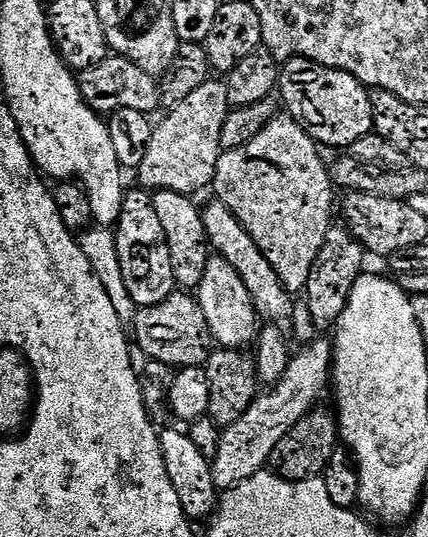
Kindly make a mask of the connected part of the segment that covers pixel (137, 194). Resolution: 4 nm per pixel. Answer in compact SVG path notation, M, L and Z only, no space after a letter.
M127 188L122 198L122 214L114 229L116 255L120 261L120 275L124 275L124 287L141 308L162 305L170 287L175 284L169 258L168 238L153 206L153 199L146 189Z

